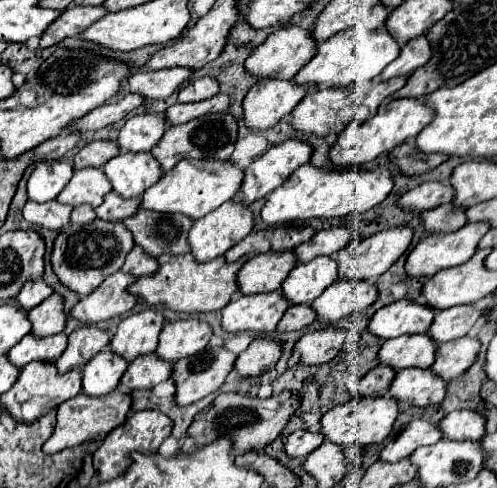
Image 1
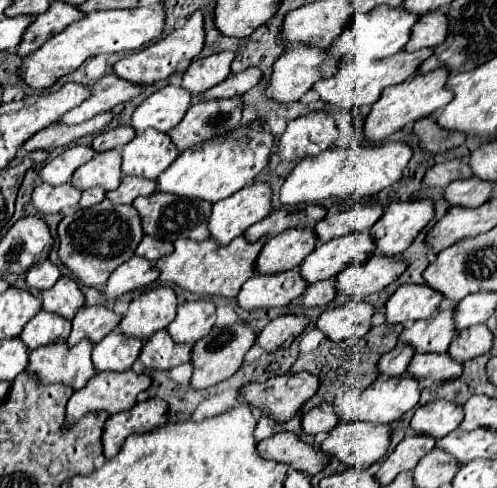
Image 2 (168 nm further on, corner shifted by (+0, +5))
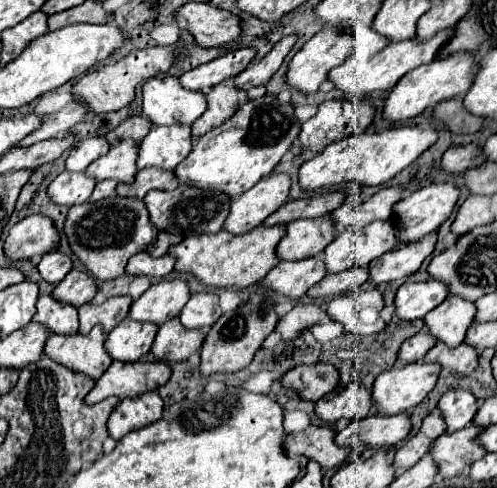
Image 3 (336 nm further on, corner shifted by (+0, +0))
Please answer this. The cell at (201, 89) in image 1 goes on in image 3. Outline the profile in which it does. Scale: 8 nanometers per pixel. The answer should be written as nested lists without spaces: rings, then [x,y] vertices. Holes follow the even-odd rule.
[[[252,47],[230,51],[210,63],[204,63],[204,65],[180,75],[180,81],[186,89],[206,91],[230,77],[236,77],[240,71],[244,71],[250,65],[254,55],[256,55],[256,51]]]

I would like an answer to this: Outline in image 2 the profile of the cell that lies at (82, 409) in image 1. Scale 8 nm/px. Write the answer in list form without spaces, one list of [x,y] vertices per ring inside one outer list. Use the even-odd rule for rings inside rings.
[[[134,370],[130,372],[102,372],[102,374],[96,374],[94,378],[90,378],[90,382],[82,388],[82,390],[76,390],[68,404],[66,404],[66,422],[64,426],[72,426],[76,424],[82,416],[90,414],[90,412],[106,412],[108,416],[110,414],[116,414],[116,412],[126,412],[130,410],[134,404],[136,404],[136,396],[138,392],[144,392],[148,386],[150,386],[150,376],[146,374],[136,374]]]

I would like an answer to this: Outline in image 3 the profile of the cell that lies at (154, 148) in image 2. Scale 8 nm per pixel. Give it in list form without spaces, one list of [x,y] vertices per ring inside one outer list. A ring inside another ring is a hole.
[[[174,123],[168,127],[152,127],[152,131],[142,139],[138,147],[138,169],[176,169],[178,163],[184,161],[192,151],[192,143],[190,125]]]

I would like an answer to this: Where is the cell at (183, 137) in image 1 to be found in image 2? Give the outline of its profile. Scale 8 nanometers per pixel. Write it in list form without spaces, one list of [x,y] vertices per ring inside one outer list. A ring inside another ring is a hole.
[[[240,98],[224,100],[204,100],[188,108],[186,116],[178,126],[174,126],[168,136],[174,140],[176,150],[184,152],[206,140],[220,138],[230,130],[236,130],[242,118]]]

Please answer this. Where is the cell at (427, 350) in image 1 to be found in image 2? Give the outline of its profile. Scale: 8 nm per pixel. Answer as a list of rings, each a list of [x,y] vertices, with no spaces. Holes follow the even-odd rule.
[[[454,308],[440,310],[432,320],[418,320],[406,326],[400,334],[400,342],[412,346],[416,352],[436,352],[442,354],[448,350],[448,344],[454,338]]]

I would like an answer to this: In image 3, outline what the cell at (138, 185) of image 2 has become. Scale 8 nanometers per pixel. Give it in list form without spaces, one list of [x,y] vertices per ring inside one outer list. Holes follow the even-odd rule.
[[[146,167],[142,171],[138,171],[134,183],[118,185],[118,195],[134,195],[138,199],[144,199],[144,195],[152,189],[176,189],[178,177],[174,175],[174,171],[162,171],[160,167]]]

